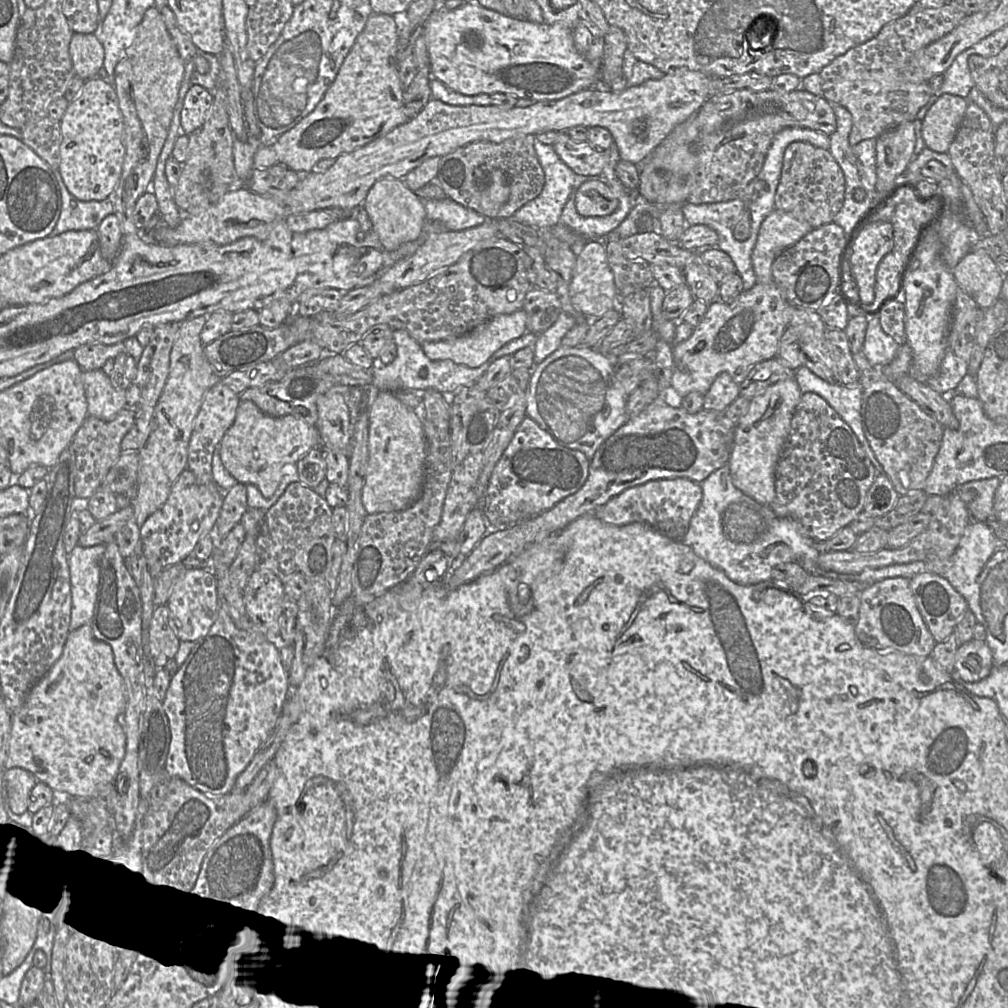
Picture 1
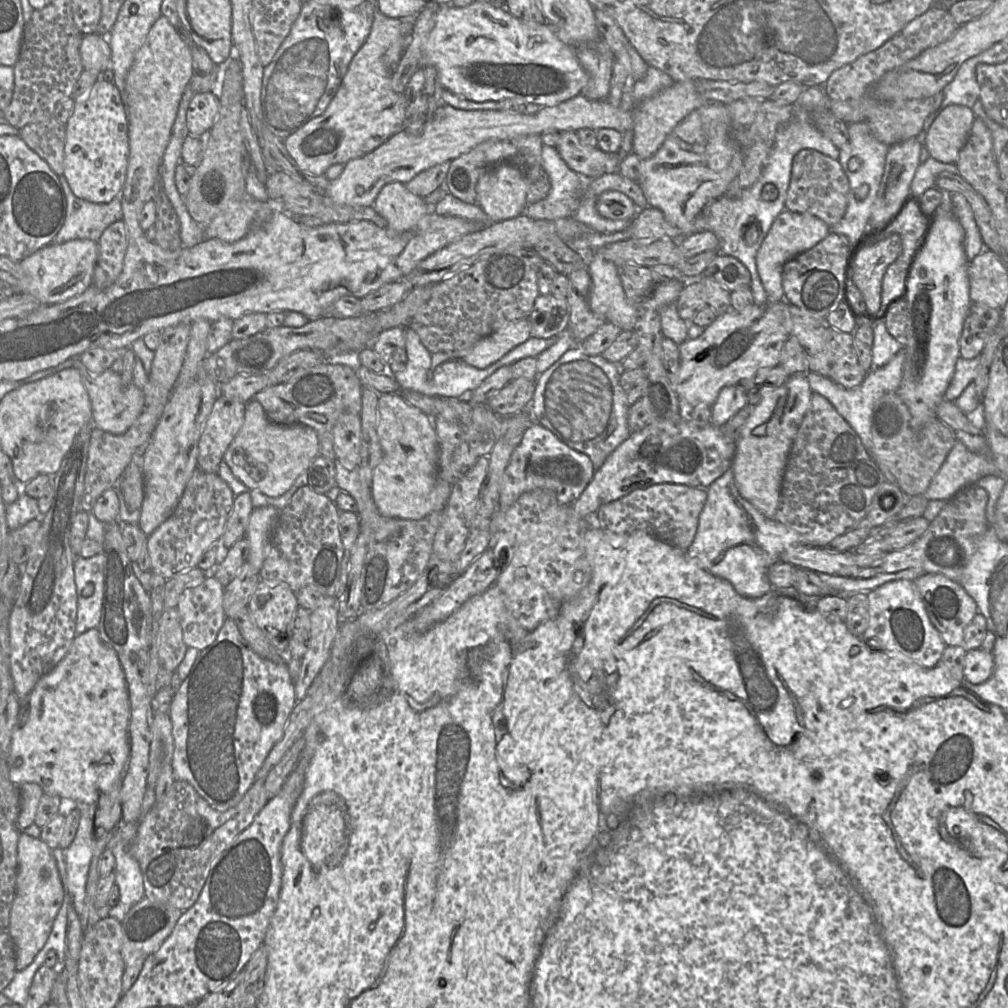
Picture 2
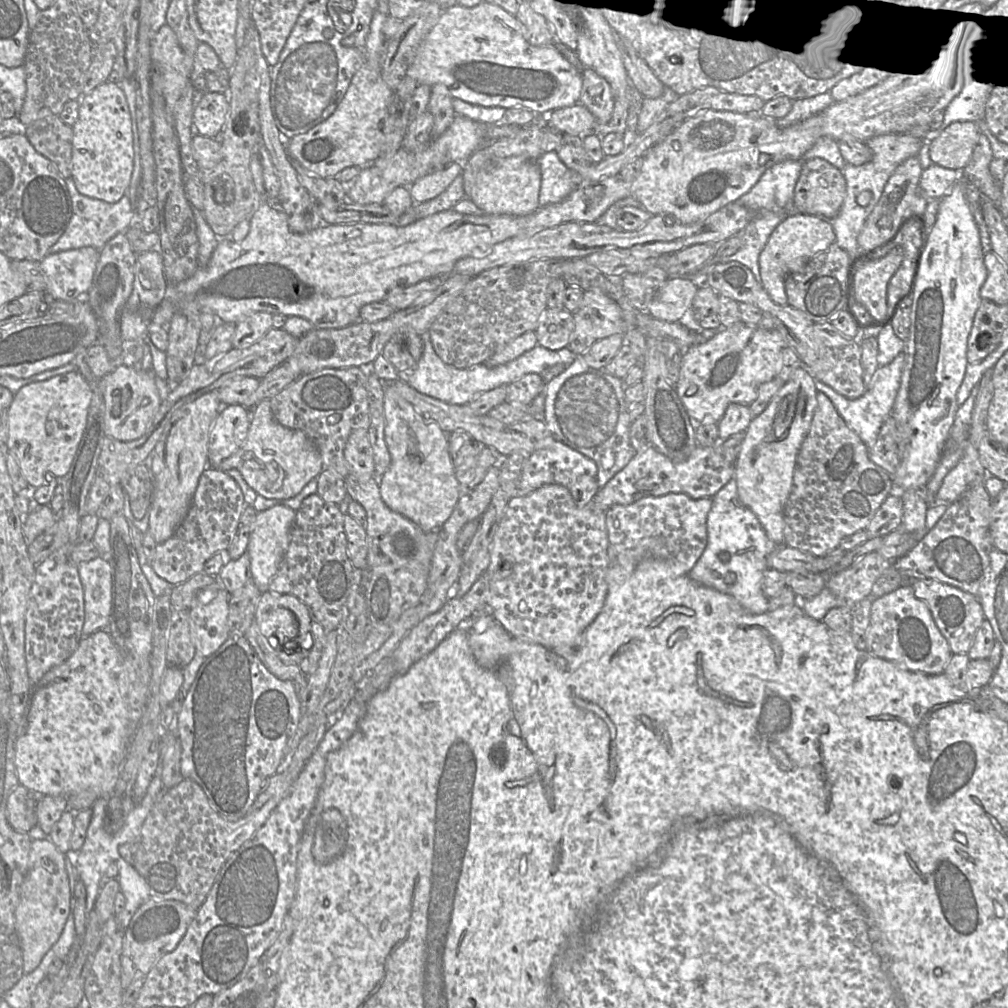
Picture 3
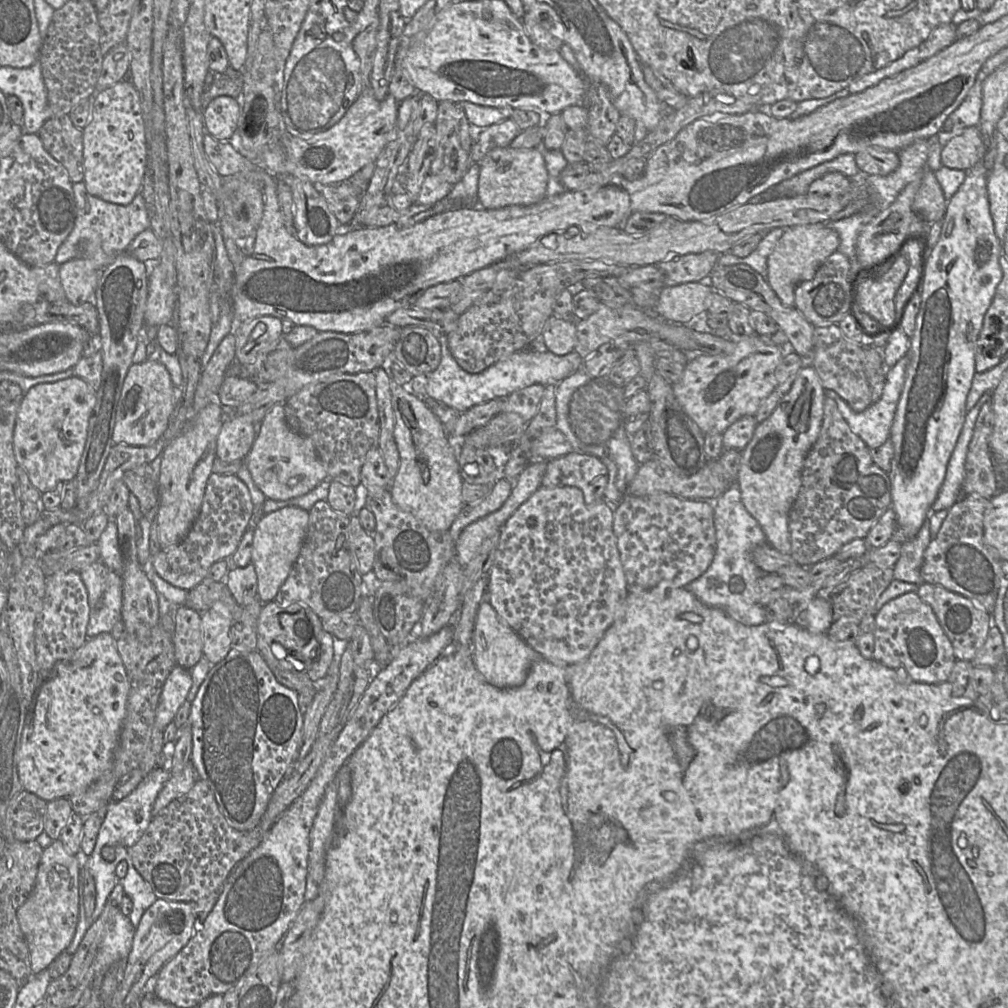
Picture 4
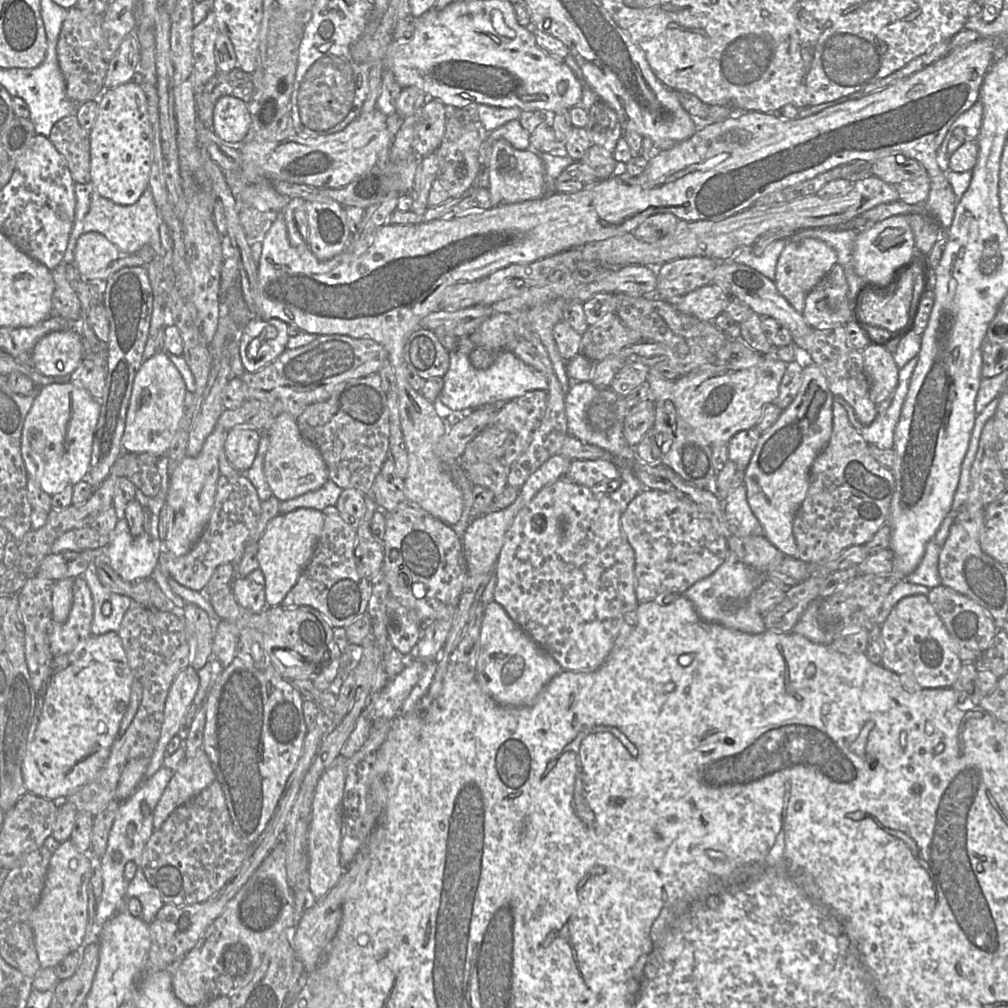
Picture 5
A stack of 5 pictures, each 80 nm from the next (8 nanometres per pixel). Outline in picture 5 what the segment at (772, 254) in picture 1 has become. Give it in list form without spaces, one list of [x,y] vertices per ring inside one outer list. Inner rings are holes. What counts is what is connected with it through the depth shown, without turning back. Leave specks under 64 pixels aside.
[[[812,238],[801,241],[789,240],[778,258],[774,283],[790,305],[802,313],[807,294],[836,263],[838,263],[837,253],[824,241]]]

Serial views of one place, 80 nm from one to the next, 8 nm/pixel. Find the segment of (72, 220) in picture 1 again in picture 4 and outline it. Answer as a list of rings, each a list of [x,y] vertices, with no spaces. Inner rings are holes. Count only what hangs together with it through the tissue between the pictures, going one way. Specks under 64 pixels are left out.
[[[83,182],[73,183],[72,189],[75,198],[76,216],[72,231],[57,251],[55,263],[58,265],[79,257],[82,240],[98,241],[106,254],[116,255],[125,252],[139,233],[150,229],[151,215],[146,208],[142,195],[137,194],[134,200],[127,205],[118,205],[89,194]]]

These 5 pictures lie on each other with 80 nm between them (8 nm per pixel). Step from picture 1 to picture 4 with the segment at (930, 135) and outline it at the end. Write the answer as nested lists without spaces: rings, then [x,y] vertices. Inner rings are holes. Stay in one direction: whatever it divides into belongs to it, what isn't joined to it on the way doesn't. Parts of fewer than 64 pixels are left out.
[[[966,127],[945,143],[941,151],[941,161],[945,167],[966,171],[982,161],[985,152],[986,142],[979,127]]]

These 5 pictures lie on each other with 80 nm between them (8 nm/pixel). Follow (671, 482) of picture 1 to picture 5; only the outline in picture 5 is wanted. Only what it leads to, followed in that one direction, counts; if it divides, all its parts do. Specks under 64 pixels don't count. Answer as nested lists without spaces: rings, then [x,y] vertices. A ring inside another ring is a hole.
[[[644,488],[622,512],[621,527],[635,556],[638,604],[666,593],[684,595],[693,584],[710,576],[730,551],[713,515],[693,501],[660,490]]]

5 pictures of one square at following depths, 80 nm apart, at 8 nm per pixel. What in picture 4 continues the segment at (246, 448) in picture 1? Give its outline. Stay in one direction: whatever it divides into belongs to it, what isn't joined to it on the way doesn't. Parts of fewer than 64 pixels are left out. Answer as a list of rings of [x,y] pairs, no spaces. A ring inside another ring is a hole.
[[[282,403],[273,406],[256,425],[256,438],[243,461],[223,462],[215,458],[213,472],[236,475],[243,466],[249,470],[254,484],[266,499],[273,500],[289,500],[304,495],[329,478],[314,443],[288,426]]]

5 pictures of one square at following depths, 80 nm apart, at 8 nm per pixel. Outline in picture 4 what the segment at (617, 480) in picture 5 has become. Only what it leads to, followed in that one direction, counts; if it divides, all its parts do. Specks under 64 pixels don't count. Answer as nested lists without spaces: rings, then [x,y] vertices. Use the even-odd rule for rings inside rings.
[[[573,451],[547,461],[541,486],[574,486],[582,490],[587,503],[603,498],[608,470],[596,456]]]

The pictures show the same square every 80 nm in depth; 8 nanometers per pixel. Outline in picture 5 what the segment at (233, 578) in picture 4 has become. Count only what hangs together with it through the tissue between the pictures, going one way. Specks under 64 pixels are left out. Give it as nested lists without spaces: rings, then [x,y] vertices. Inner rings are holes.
[[[259,568],[246,577],[235,577],[231,582],[237,603],[254,613],[260,613],[268,607],[264,585],[265,581]]]

